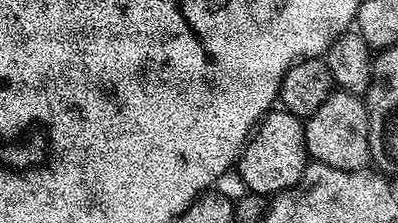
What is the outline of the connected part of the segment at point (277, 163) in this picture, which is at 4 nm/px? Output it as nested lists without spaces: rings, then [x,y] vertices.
[[[277,107],[257,122],[241,156],[235,162],[235,173],[241,176],[248,192],[276,195],[299,183],[306,164],[305,127],[302,118]]]

